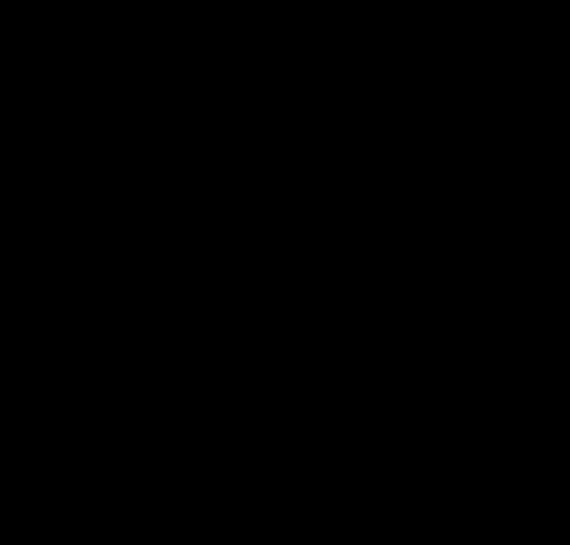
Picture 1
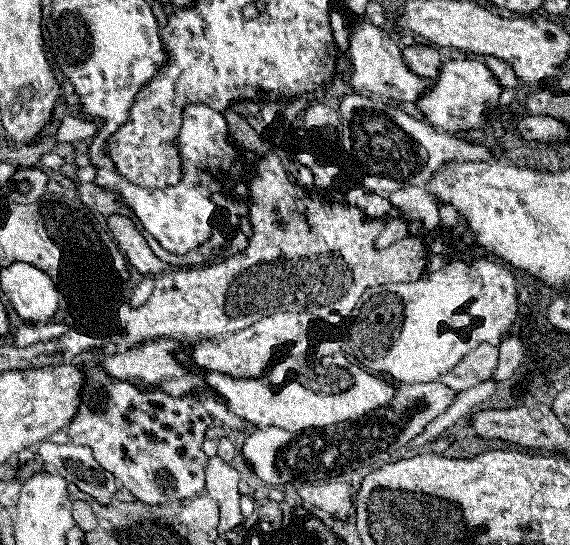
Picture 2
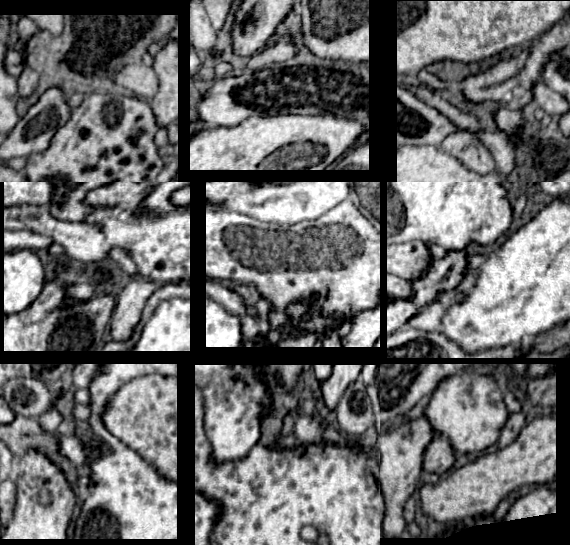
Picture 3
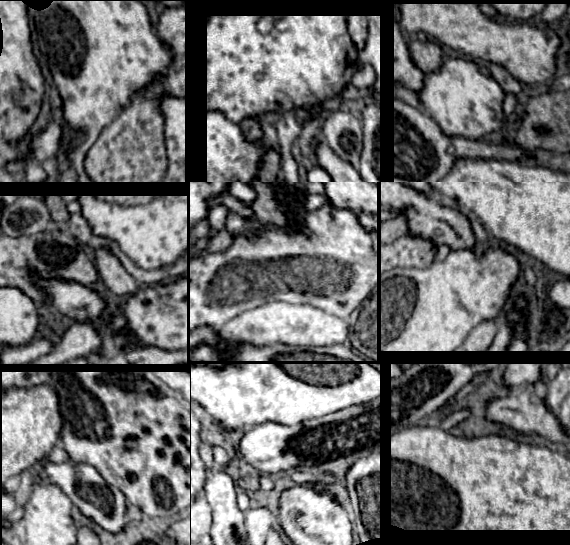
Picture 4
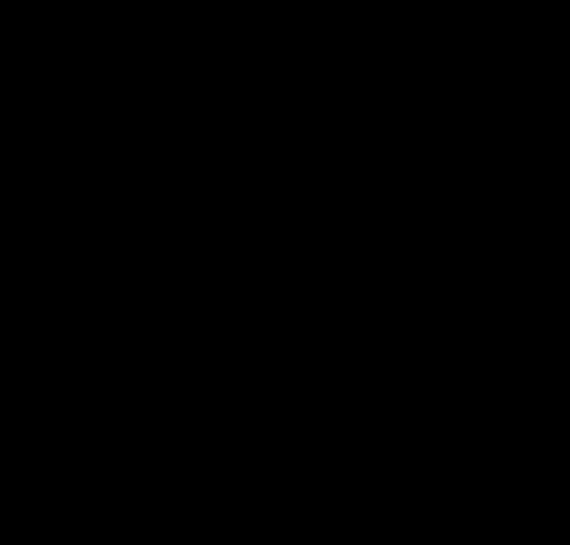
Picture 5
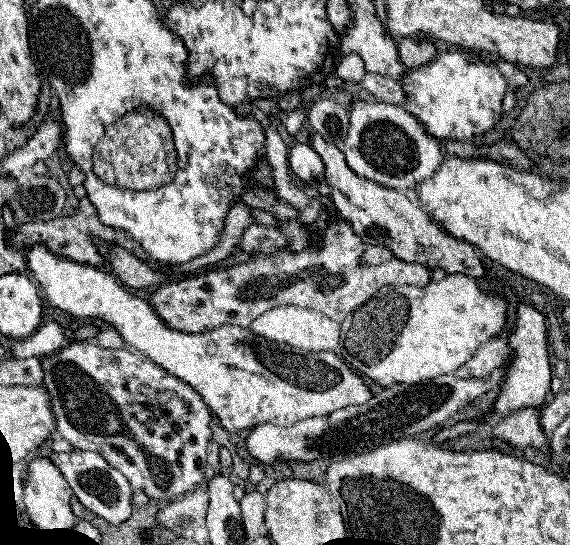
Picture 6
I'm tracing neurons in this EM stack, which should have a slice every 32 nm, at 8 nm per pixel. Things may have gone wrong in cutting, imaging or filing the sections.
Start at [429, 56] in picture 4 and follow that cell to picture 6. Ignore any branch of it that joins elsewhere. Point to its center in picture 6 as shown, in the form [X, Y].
[413, 53]

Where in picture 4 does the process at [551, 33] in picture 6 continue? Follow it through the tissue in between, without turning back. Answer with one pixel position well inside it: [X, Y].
[528, 53]

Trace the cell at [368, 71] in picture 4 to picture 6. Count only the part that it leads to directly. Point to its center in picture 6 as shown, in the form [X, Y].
[351, 69]

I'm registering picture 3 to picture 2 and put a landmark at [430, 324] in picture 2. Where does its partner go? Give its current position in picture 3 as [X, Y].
[428, 196]

